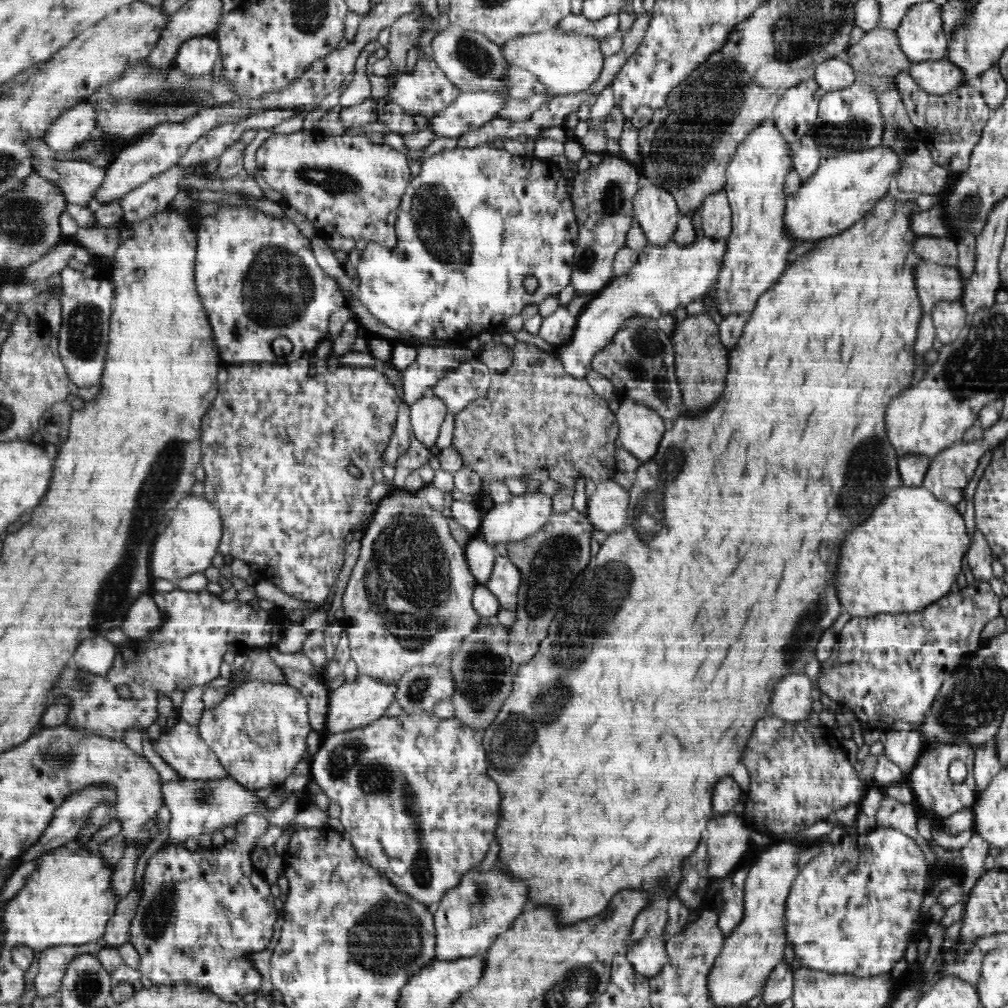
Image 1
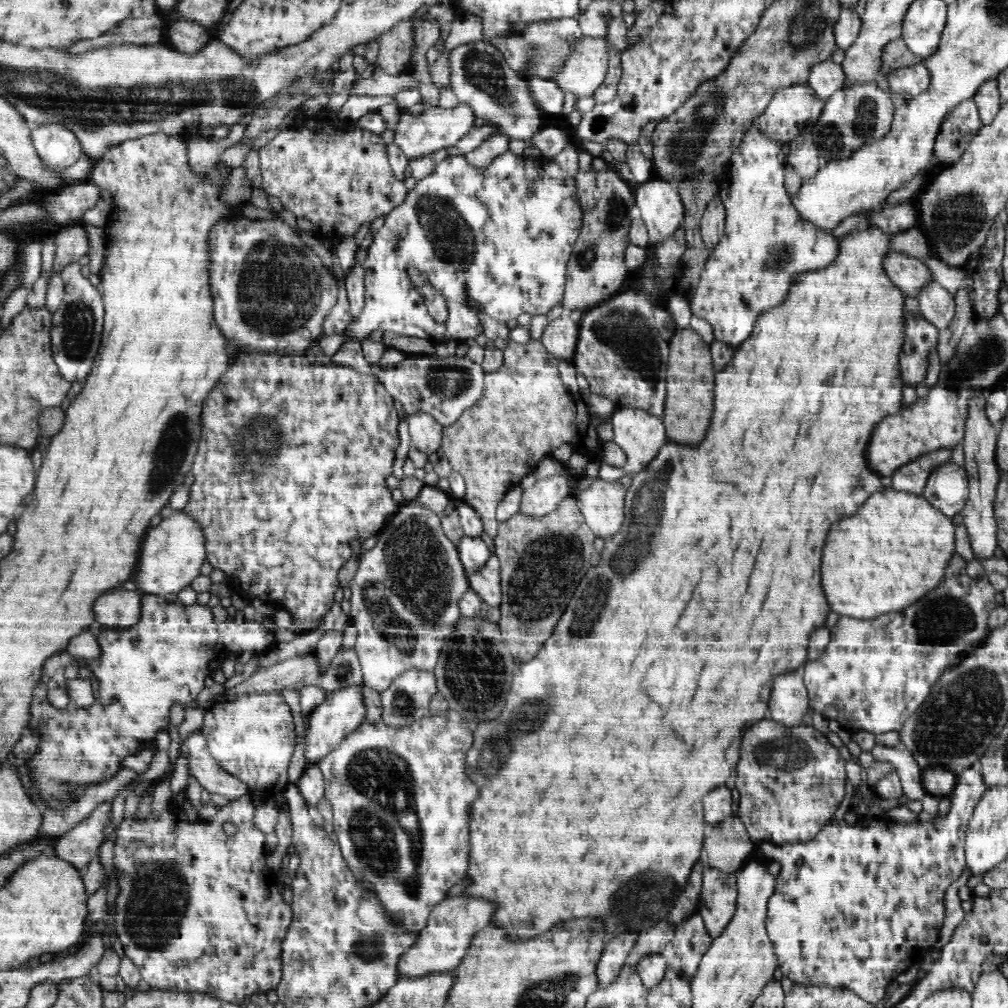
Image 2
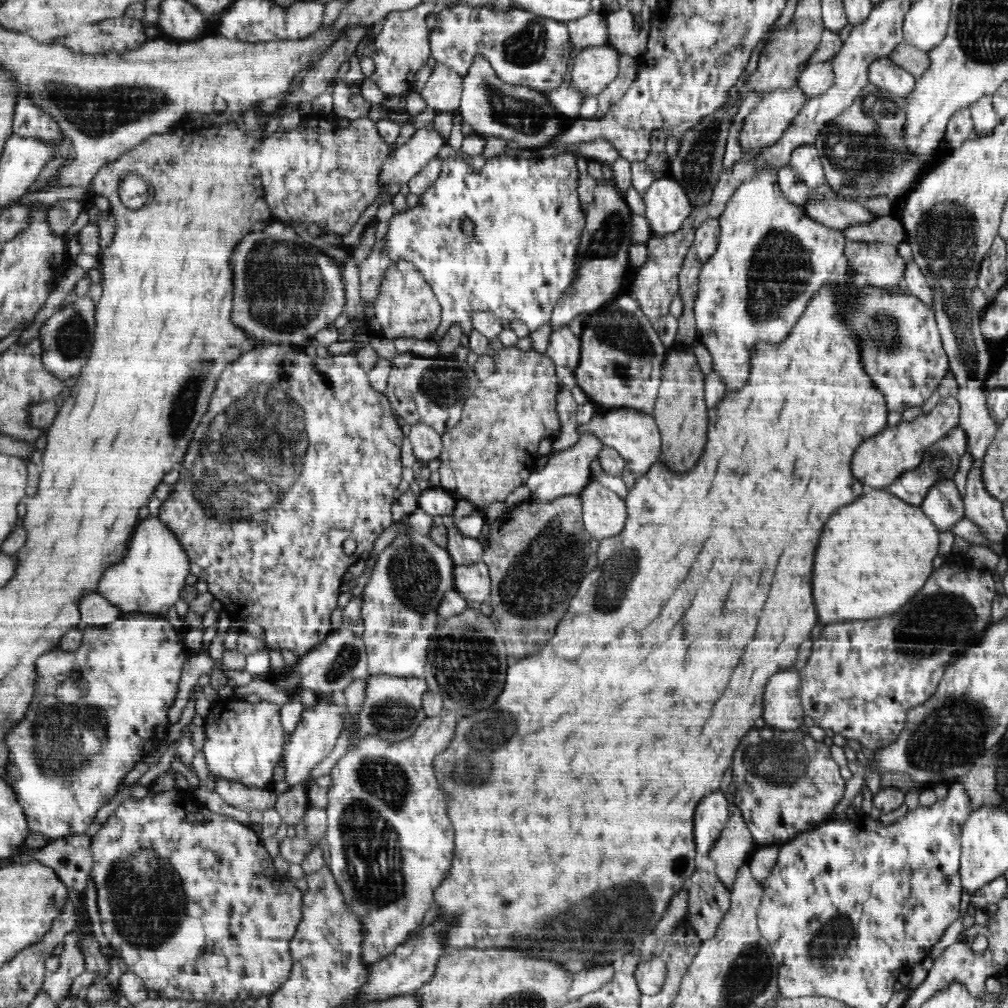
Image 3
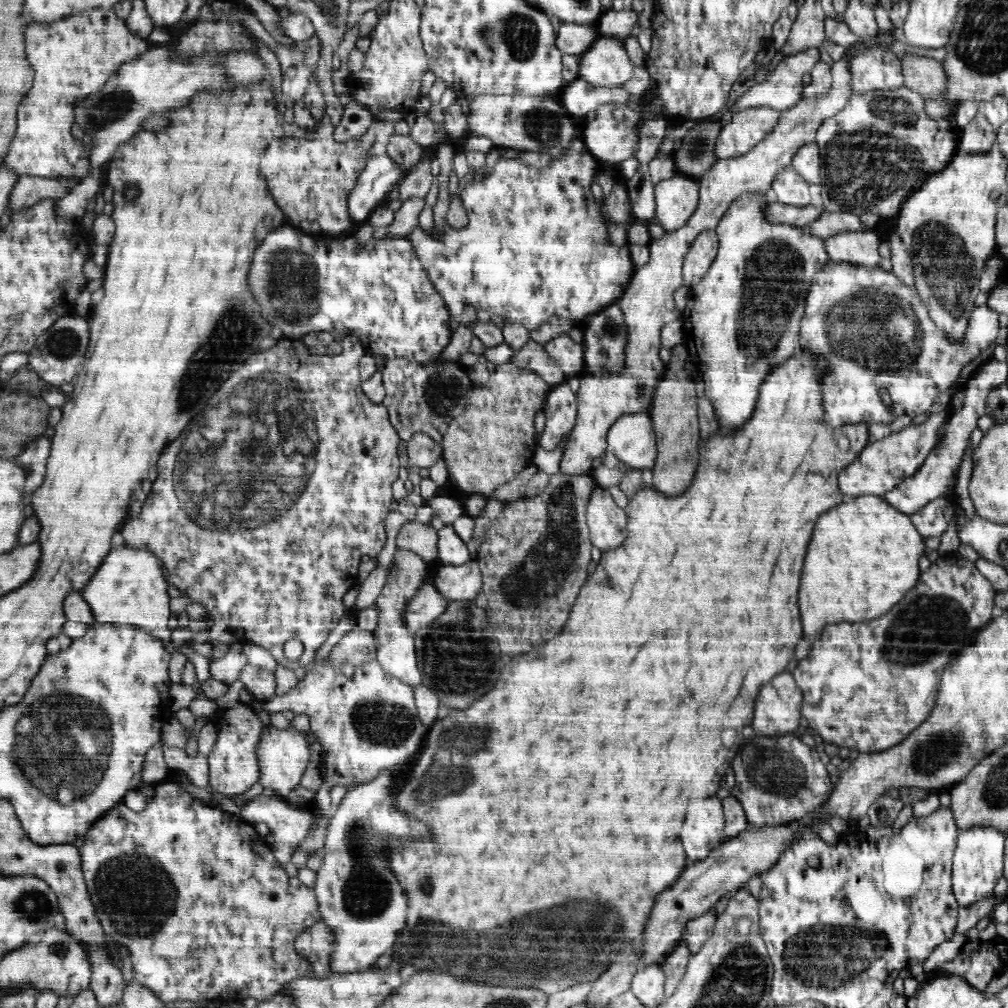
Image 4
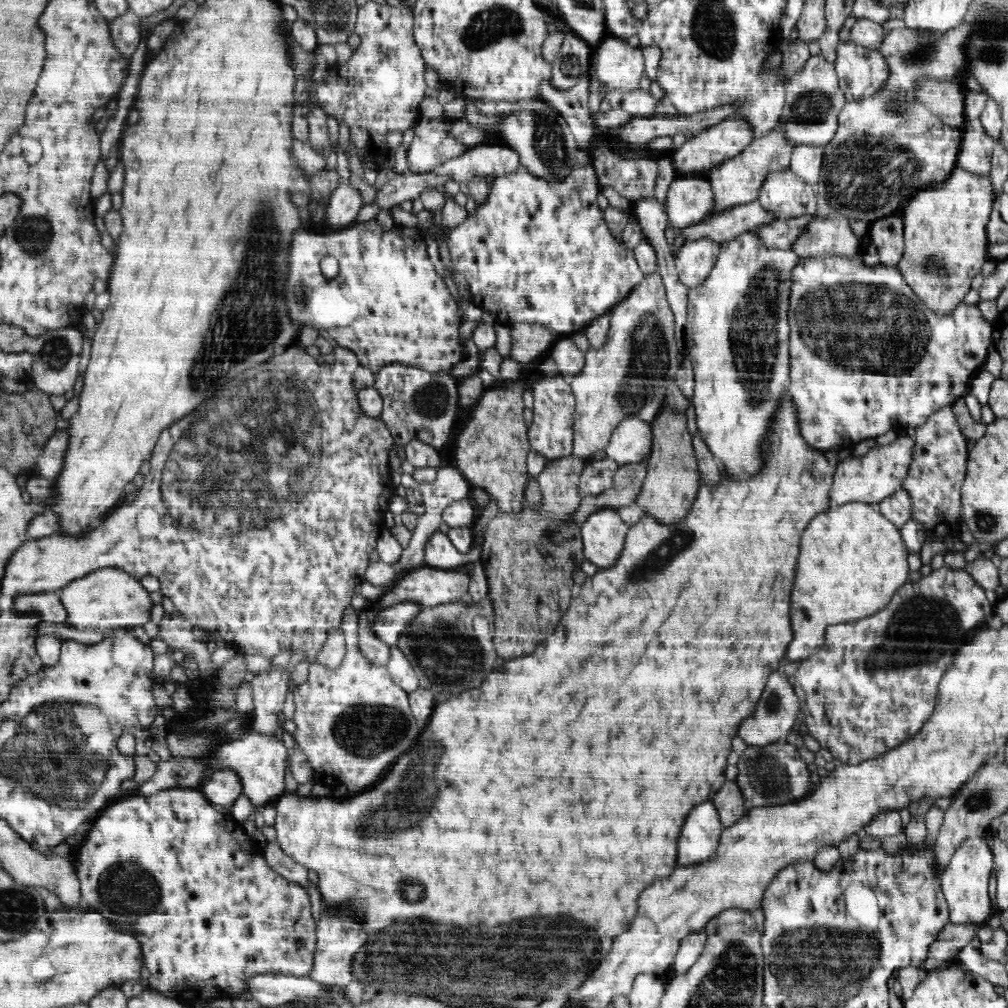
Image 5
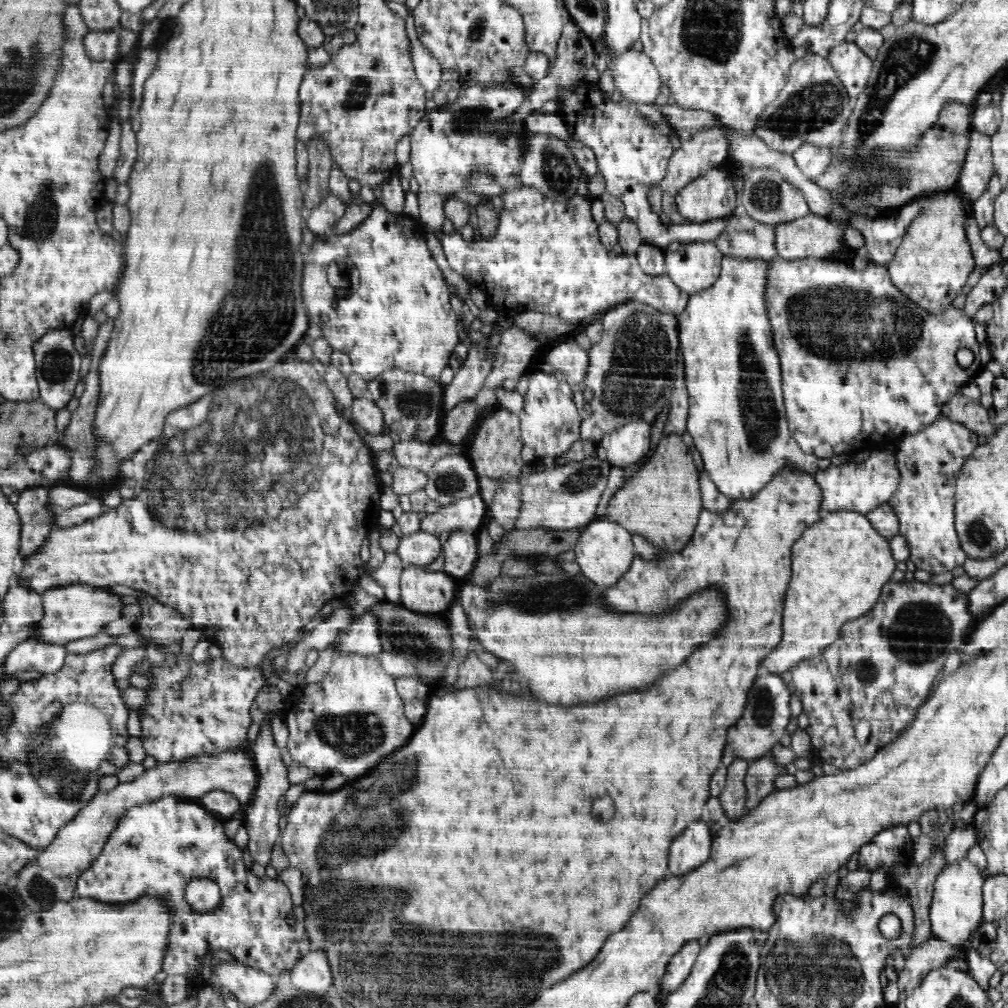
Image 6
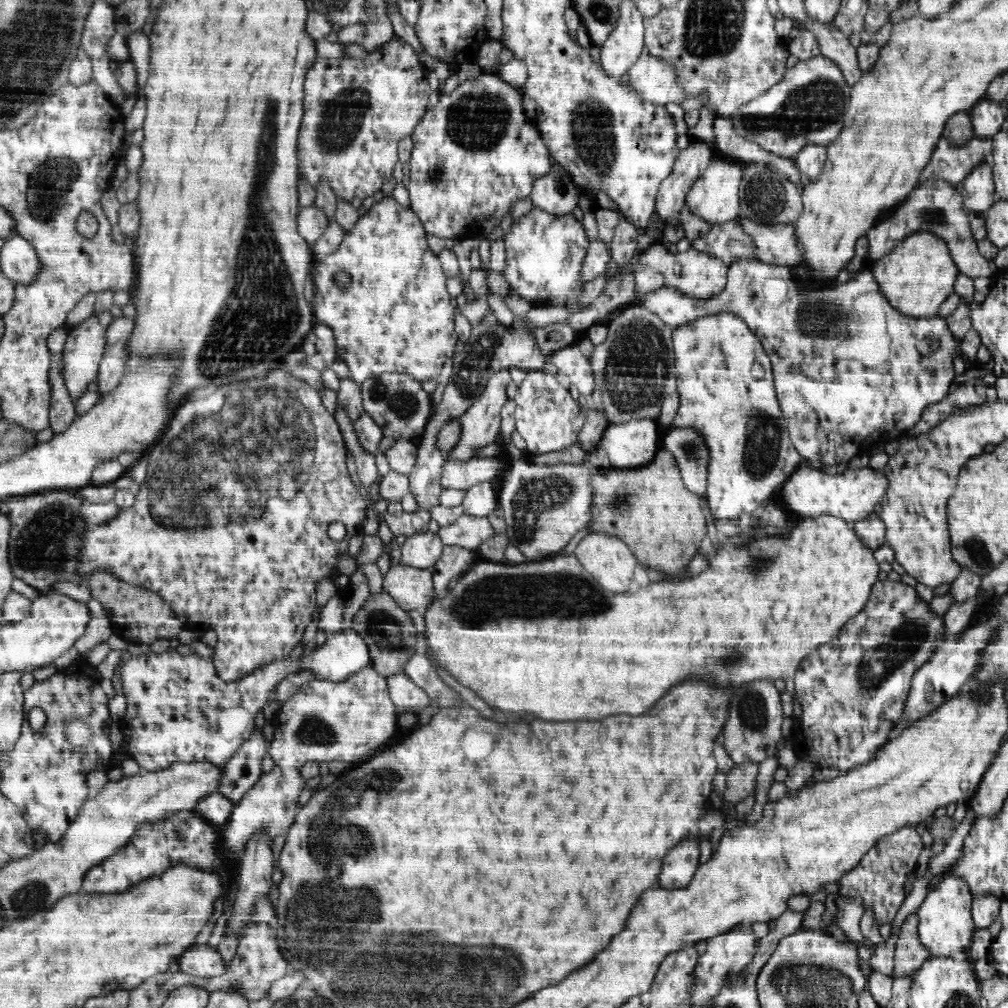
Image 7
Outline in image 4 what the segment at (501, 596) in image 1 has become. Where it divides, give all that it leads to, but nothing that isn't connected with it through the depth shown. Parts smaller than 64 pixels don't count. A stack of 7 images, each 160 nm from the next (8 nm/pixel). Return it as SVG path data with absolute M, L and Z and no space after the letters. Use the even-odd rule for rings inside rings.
M470 560L460 566L438 565L431 585L450 601L472 601L483 590L479 564Z

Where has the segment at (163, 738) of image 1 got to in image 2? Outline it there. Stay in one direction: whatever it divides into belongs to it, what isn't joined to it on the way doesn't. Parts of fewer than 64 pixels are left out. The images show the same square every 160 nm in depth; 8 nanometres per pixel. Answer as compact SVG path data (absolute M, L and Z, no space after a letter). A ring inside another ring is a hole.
M199 729L192 732L182 745L182 752L187 752L189 775L212 794L225 796L229 801L242 798L248 788L236 777L222 769L208 751L206 738Z

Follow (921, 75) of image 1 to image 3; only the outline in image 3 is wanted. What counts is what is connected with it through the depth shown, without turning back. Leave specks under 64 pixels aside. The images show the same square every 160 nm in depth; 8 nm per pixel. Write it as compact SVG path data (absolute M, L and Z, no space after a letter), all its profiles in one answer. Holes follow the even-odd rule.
M889 56L871 62L868 78L876 87L898 97L907 97L914 90L916 82L914 75L894 64Z

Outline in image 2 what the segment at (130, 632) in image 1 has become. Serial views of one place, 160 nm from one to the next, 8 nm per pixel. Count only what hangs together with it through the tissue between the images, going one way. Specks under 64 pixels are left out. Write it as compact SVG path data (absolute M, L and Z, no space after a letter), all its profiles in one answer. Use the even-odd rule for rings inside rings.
M131 587L104 594L96 602L95 620L104 628L126 628L134 626L141 617L141 594Z

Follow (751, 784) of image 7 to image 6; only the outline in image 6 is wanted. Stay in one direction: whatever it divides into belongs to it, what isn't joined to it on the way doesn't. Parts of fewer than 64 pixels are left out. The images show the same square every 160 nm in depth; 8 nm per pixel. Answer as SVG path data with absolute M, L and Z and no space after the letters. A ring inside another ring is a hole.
M736 758L728 766L726 786L718 798L725 815L730 820L740 818L747 811L747 787L745 786L745 774L748 763L744 759Z

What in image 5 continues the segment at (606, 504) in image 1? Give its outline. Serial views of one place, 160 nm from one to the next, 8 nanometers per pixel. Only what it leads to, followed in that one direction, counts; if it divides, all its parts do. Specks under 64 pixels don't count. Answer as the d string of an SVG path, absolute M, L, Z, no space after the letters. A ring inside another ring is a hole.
M616 508L593 512L581 524L585 560L598 568L609 568L620 556L626 542L628 526L620 519Z

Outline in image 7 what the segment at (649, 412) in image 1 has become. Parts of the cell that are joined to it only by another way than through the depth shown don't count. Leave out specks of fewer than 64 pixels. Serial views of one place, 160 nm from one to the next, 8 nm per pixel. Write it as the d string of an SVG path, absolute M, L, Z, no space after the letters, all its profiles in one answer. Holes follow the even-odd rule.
M640 419L609 424L600 439L611 468L636 469L652 462L661 448L657 421Z

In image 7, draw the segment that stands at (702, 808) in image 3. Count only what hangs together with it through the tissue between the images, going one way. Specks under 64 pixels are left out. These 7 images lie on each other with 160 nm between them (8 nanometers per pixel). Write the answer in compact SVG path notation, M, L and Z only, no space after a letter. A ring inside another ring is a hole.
M694 838L684 840L680 846L672 848L664 858L664 870L660 872L656 886L664 886L666 890L688 886L700 866L699 857L700 844Z

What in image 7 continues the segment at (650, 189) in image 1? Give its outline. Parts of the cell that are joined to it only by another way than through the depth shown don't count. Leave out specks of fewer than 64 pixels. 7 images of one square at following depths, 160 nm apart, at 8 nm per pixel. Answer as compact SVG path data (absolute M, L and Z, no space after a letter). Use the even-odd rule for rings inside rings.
M717 155L710 161L704 174L694 182L687 192L685 206L693 215L708 221L712 226L736 219L740 212L739 188L742 182L743 166Z

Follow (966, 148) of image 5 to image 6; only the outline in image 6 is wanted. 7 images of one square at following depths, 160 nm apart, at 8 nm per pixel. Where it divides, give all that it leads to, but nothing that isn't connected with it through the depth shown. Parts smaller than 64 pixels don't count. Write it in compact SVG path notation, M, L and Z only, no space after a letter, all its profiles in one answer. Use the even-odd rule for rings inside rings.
M974 134L964 158L957 188L972 202L978 200L986 192L994 172L991 137L986 134Z

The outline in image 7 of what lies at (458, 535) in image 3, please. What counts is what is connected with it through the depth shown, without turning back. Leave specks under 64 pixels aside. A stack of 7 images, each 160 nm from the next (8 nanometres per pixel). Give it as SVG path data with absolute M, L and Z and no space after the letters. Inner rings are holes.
M430 531L407 537L401 549L401 562L418 569L431 569L440 560L443 542Z

